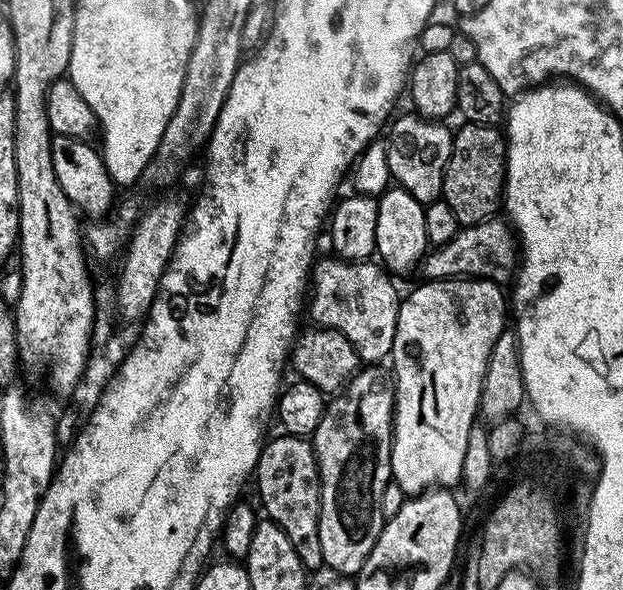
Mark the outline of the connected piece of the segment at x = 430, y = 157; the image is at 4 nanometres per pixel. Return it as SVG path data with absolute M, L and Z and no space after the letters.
M409 114L395 119L389 125L386 149L388 150L388 170L390 179L399 188L403 188L416 202L423 206L442 199L444 170L452 154L454 132L446 129L445 123L427 120L425 116Z

